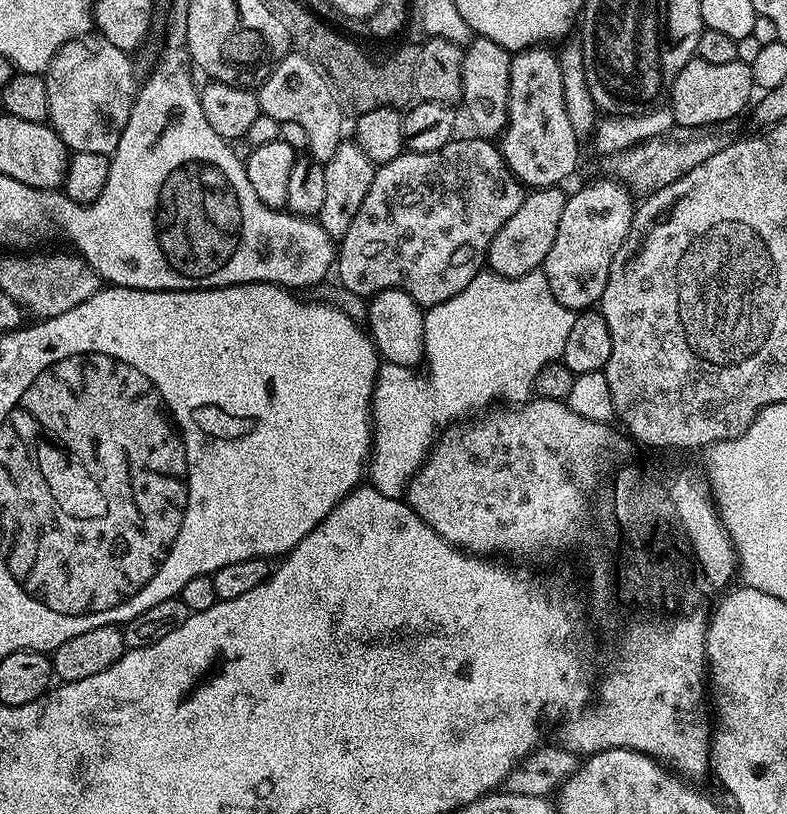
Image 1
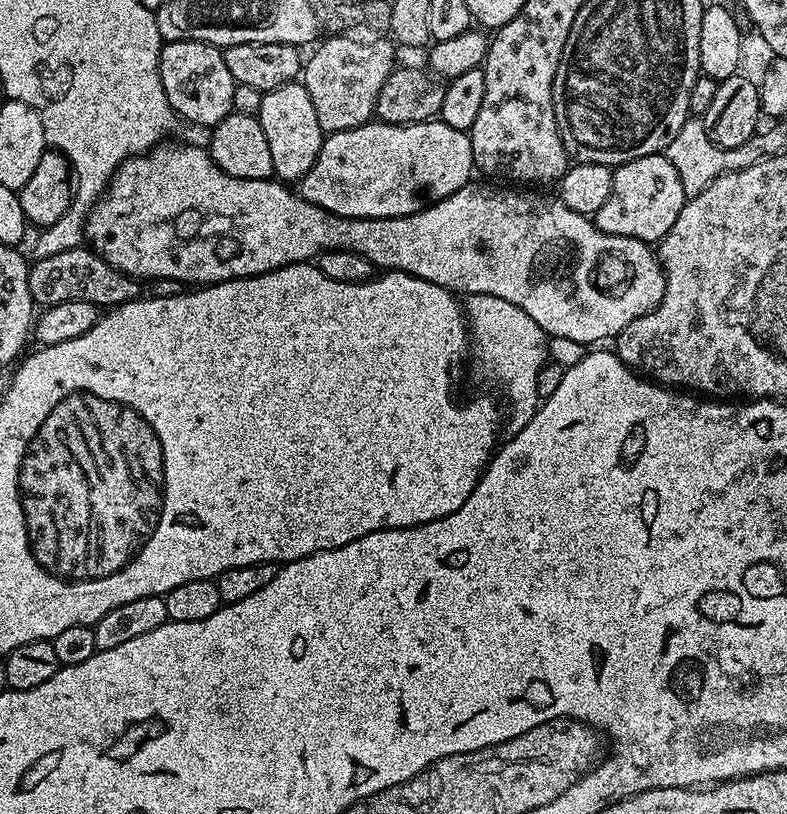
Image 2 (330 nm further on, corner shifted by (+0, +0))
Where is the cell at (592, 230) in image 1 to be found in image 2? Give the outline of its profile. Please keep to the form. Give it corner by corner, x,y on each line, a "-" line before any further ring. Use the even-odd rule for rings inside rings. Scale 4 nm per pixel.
667,155
639,156
625,164
615,165
610,186
610,198
606,198
606,202
602,202
602,210
596,212
594,223
606,234
618,234
626,238
642,240
645,244
652,246
668,233
670,226
674,226
674,221
678,219
685,199
682,178
678,178
678,170
674,170
674,166
670,166

